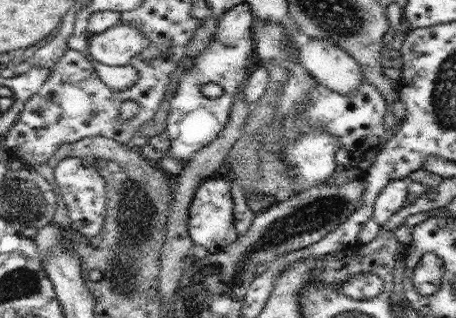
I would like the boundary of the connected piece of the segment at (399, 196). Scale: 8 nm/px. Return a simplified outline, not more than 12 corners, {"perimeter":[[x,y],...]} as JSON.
{"perimeter":[[394,179],[375,198],[382,228],[406,204],[409,181]]}

